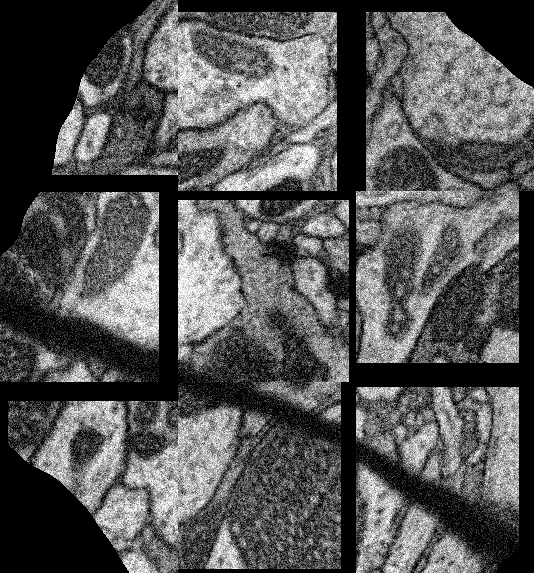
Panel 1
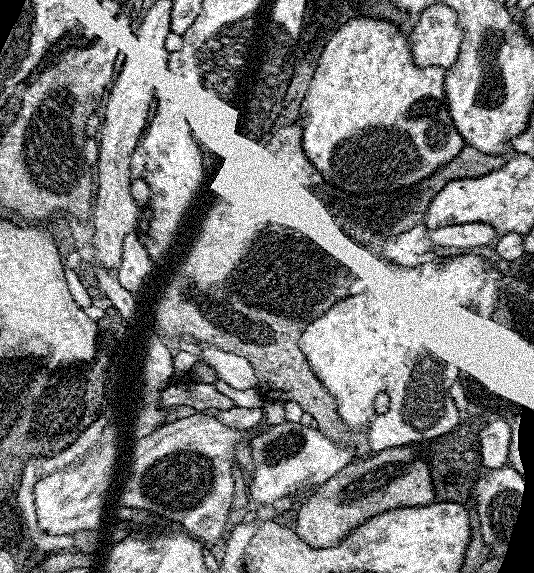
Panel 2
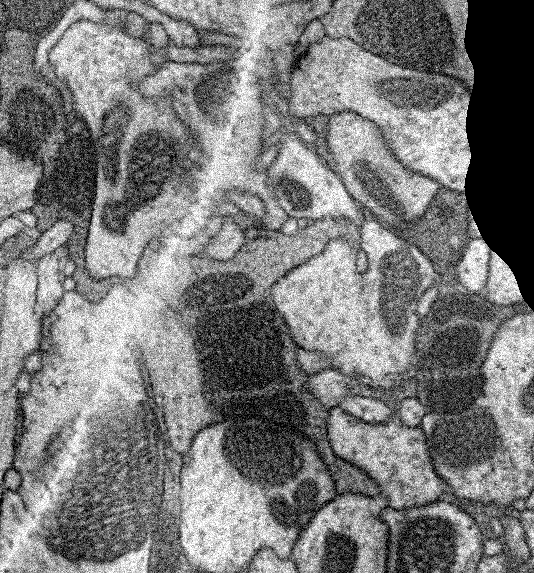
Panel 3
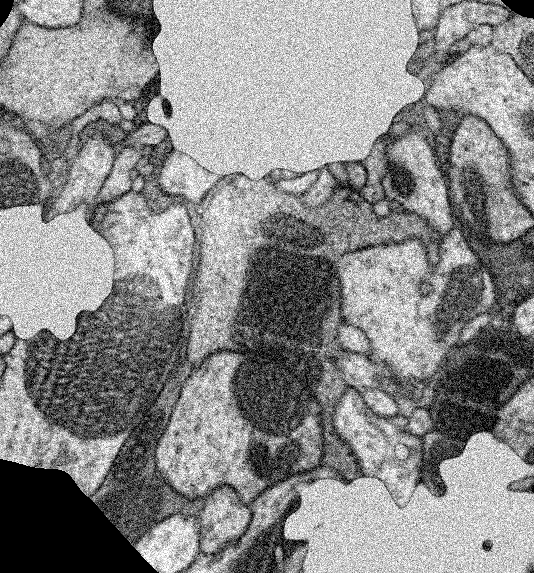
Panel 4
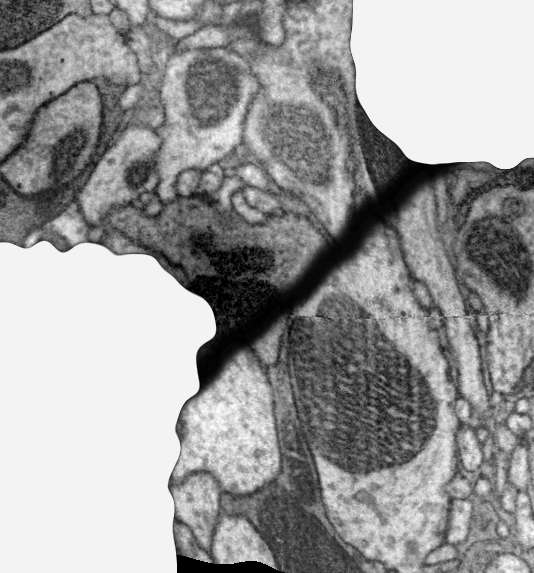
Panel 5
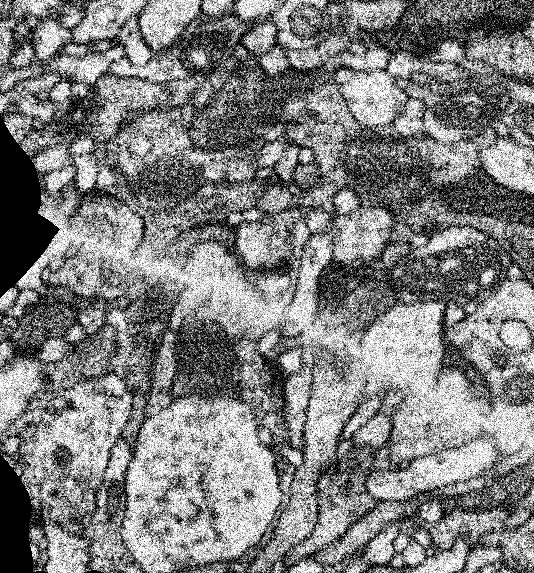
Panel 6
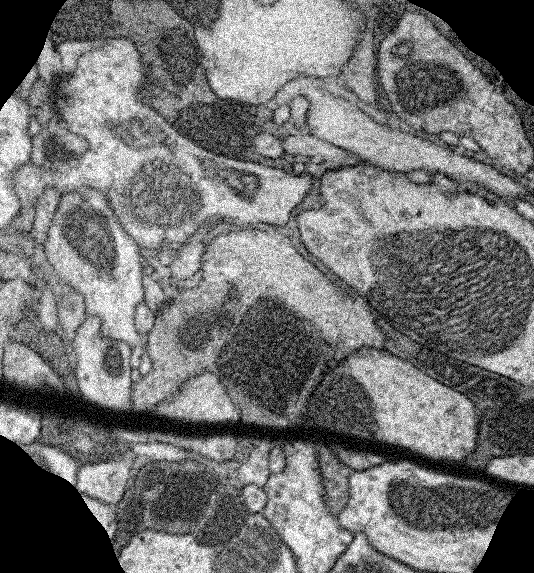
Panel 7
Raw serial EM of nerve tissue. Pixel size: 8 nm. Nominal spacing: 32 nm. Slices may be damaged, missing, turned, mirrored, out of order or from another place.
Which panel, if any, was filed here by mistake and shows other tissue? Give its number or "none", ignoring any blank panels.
6

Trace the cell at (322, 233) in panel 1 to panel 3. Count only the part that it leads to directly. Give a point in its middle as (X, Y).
(247, 202)

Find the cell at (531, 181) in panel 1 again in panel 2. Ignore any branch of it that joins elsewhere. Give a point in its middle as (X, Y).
(87, 541)

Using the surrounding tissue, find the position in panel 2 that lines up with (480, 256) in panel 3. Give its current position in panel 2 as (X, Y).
(497, 452)

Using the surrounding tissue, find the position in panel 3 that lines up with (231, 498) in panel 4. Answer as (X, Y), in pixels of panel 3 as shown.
(270, 555)

